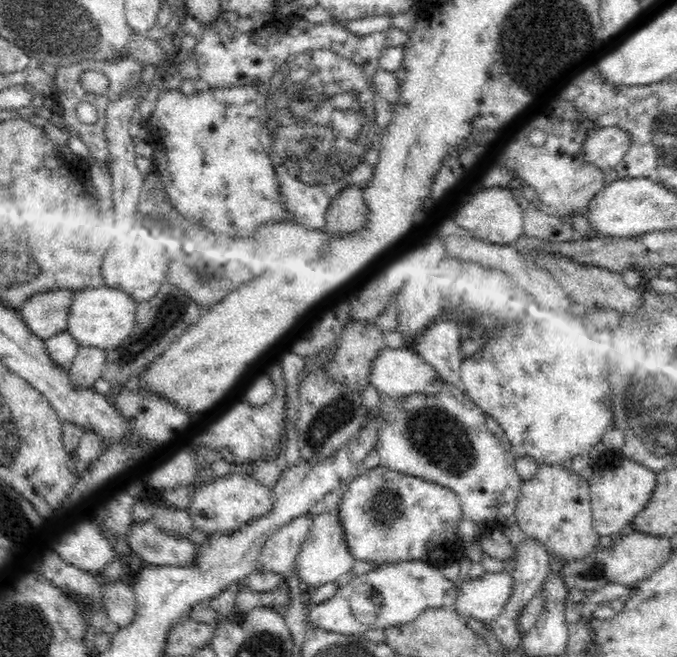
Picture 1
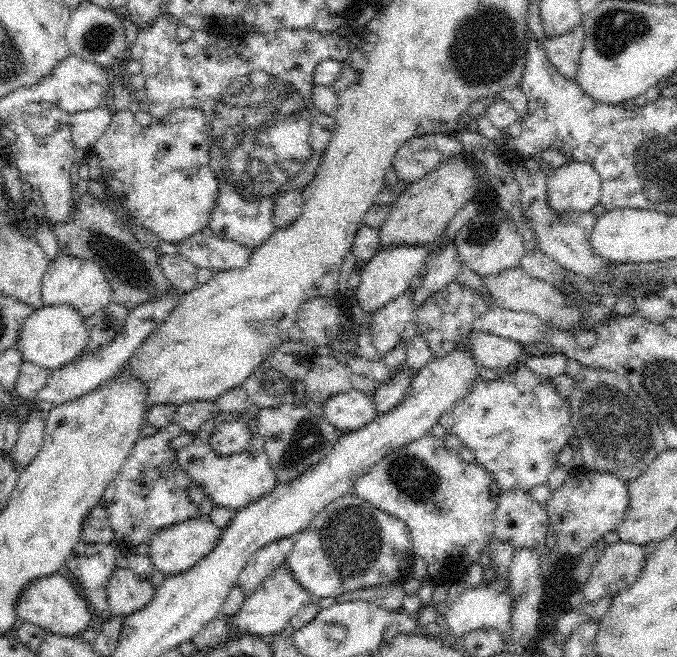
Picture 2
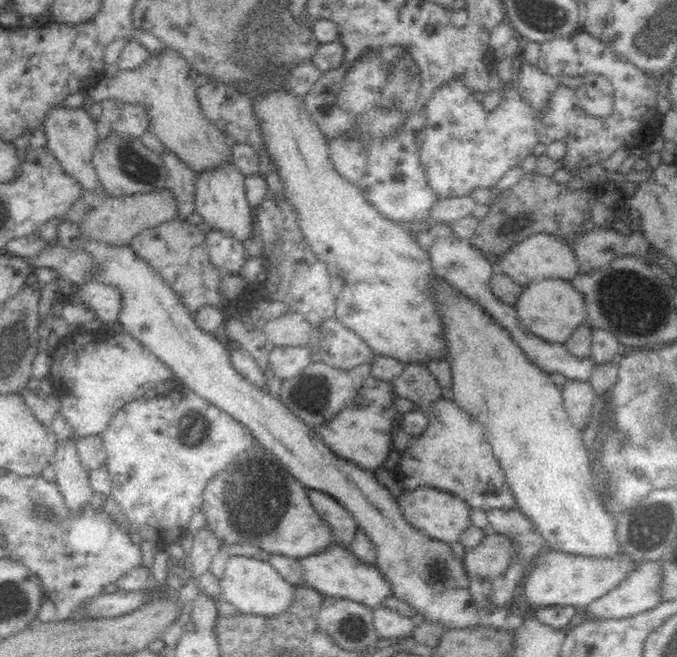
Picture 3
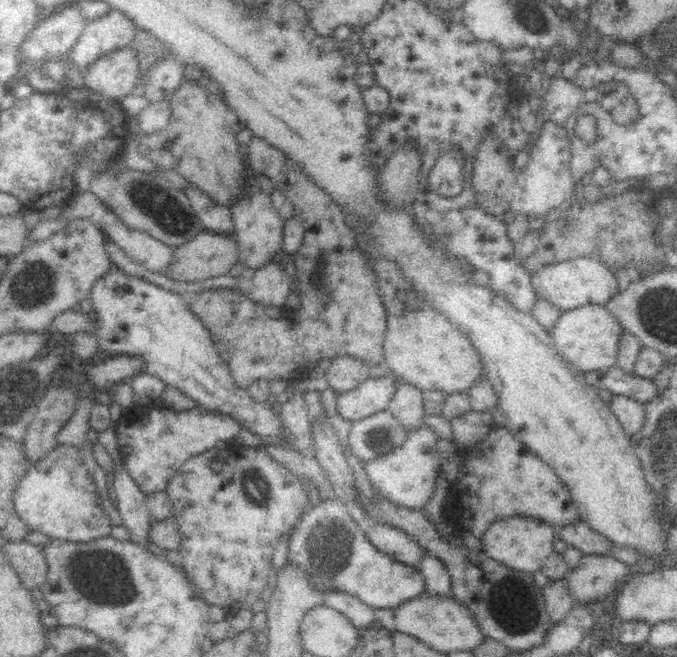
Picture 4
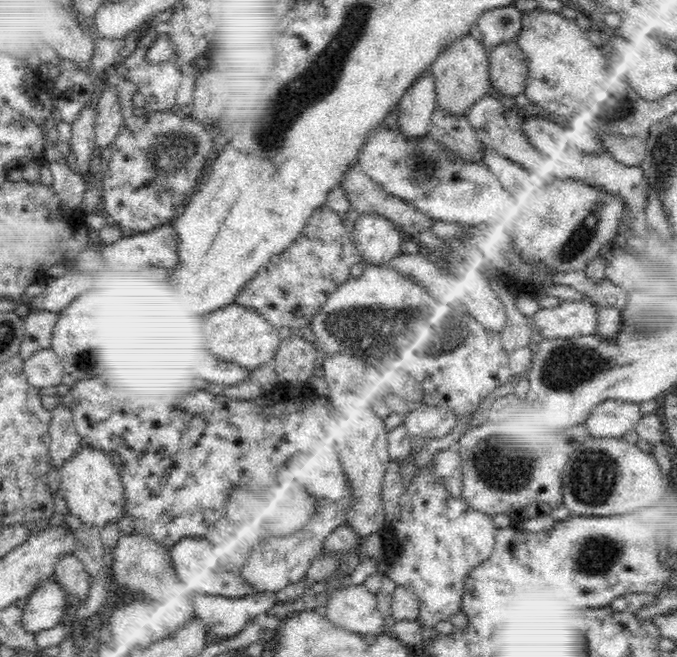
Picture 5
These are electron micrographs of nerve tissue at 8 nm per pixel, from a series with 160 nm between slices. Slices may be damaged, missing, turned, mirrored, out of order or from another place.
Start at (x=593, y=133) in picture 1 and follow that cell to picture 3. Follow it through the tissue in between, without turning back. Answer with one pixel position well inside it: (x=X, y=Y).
(x=71, y=136)

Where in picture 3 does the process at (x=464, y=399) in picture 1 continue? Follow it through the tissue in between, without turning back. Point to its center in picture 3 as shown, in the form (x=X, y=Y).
(x=161, y=452)

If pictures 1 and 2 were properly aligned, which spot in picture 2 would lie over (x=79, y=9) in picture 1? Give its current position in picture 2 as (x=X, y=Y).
(x=25, y=46)

